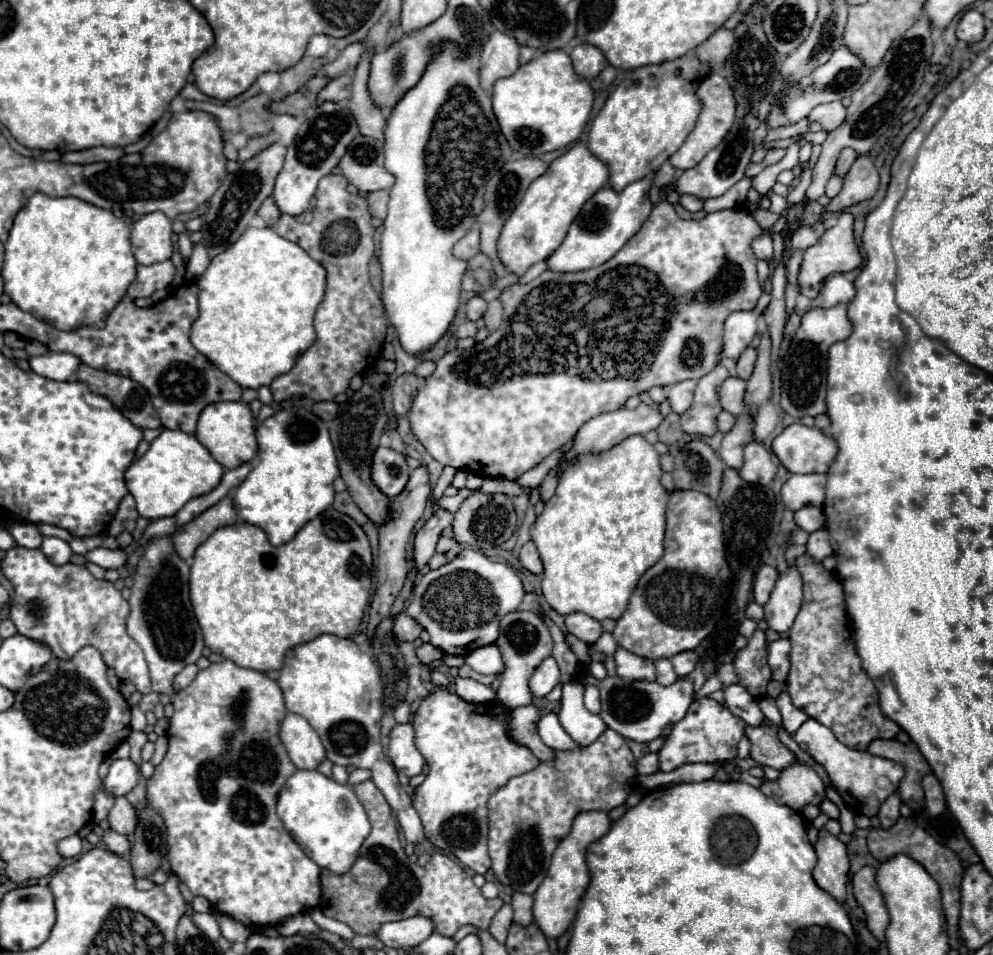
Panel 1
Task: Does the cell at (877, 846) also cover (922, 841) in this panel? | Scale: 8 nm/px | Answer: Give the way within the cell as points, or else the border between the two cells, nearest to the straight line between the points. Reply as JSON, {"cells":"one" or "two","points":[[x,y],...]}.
{"cells":"one","points":[[899,844]]}

